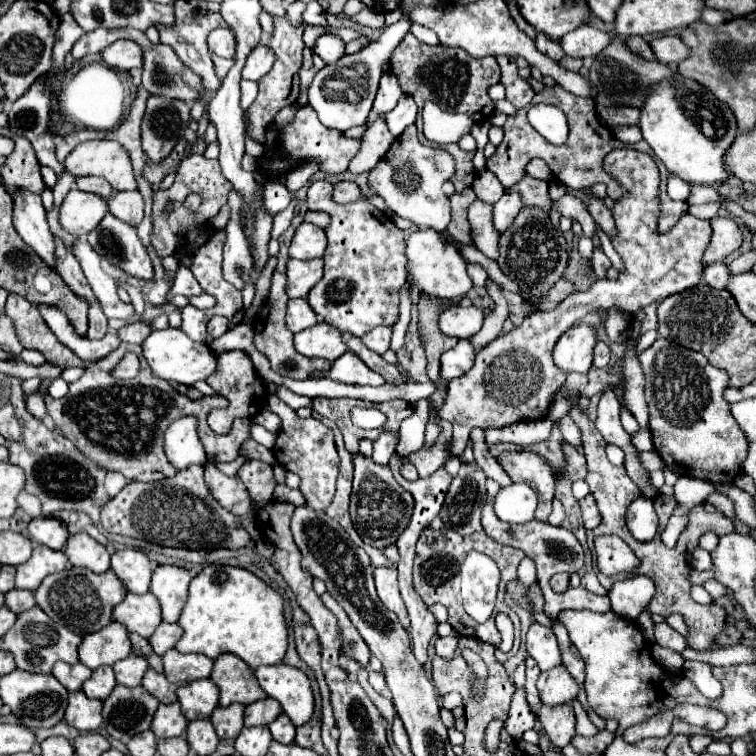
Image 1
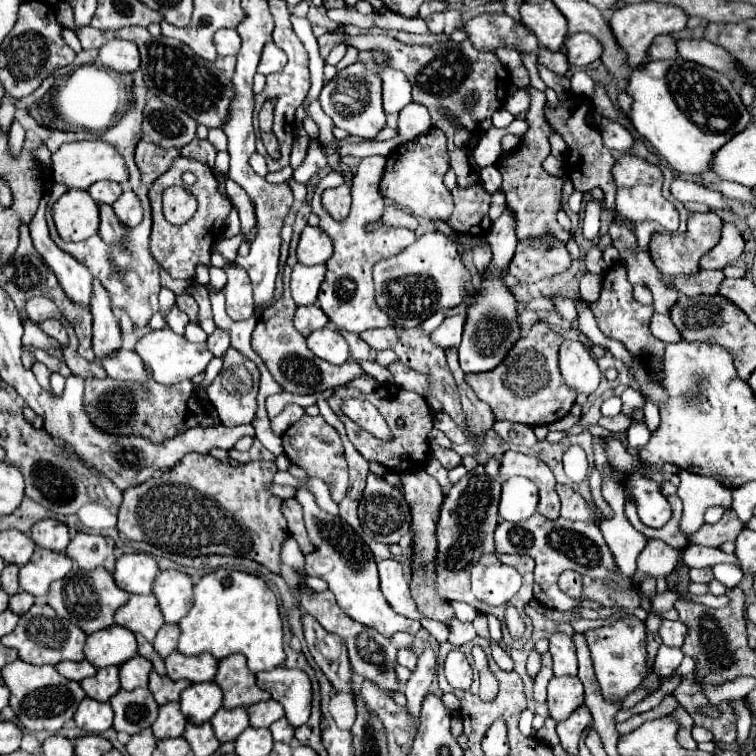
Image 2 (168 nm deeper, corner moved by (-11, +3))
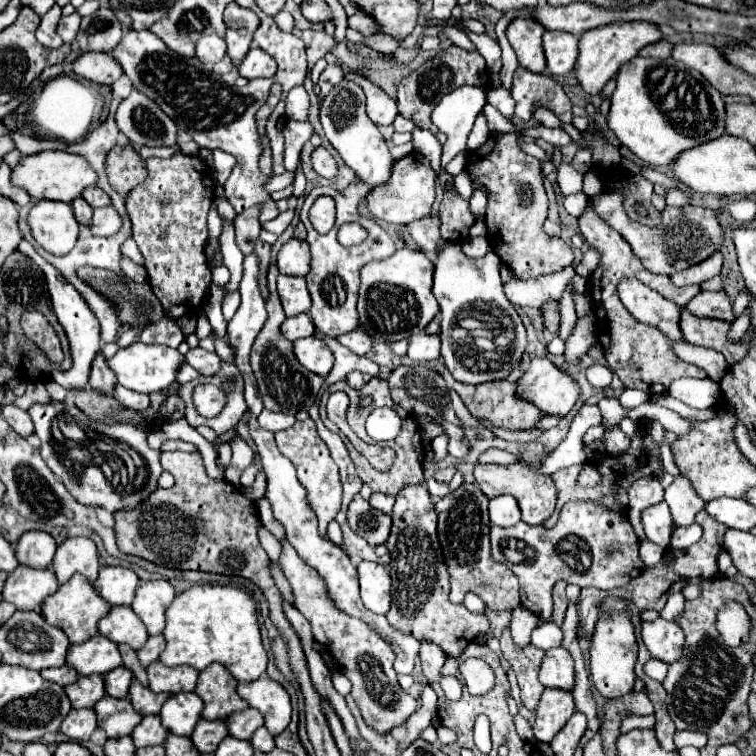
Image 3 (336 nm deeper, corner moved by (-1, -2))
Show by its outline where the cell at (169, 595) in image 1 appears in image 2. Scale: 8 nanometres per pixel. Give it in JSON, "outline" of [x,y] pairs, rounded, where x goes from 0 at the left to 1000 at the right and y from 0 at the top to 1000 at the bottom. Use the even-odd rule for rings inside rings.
{"outline":[[[231,753],[213,755],[202,771],[202,787],[208,790],[218,824],[237,824],[255,798],[253,763]]]}

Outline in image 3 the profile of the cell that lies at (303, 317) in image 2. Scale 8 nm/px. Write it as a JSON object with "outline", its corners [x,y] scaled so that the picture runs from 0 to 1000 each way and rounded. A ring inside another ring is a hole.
{"outline":[[[393,415],[385,421],[377,421],[377,426],[372,429],[372,439],[380,450],[396,450],[396,447],[406,447],[417,442],[417,431],[409,415]]]}

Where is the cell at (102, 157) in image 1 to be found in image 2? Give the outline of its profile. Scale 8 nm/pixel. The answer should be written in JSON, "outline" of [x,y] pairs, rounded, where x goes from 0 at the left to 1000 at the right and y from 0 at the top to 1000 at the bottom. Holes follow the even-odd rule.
{"outline":[[[102,187],[102,189],[86,189],[81,192],[70,205],[67,205],[67,226],[70,226],[70,239],[81,242],[86,247],[97,250],[110,250],[115,253],[123,242],[144,237],[155,242],[168,239],[168,224],[163,208],[139,187]]]}

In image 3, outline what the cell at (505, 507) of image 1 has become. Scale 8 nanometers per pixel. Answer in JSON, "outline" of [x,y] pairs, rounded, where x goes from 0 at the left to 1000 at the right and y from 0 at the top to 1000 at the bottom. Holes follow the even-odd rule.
{"outline":[[[665,653],[647,661],[647,683],[655,696],[679,696],[689,688],[689,672],[679,656]]]}

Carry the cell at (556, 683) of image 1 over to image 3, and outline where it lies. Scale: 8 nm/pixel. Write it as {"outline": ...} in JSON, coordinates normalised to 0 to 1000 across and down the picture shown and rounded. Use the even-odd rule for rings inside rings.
{"outline":[[[721,910],[713,934],[708,939],[710,950],[705,958],[708,976],[713,981],[729,981],[729,976],[745,963],[745,958],[755,950],[761,942],[758,934],[758,918],[750,913],[737,910]]]}

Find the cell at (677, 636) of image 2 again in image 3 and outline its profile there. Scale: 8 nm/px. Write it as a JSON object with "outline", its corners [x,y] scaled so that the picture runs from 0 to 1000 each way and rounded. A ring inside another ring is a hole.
{"outline":[[[869,817],[864,823],[851,823],[851,849],[864,870],[888,878],[901,868],[901,857],[906,849],[903,833],[885,820]]]}

